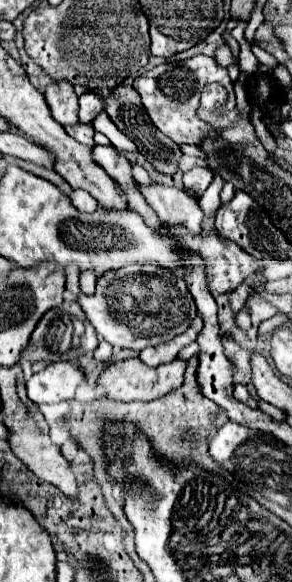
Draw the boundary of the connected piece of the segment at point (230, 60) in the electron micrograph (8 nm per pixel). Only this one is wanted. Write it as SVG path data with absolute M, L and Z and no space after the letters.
M223 46L219 52L217 52L217 56L215 56L215 60L217 60L217 64L221 64L223 68L229 68L229 66L233 66L233 64L237 64L237 58L231 54L231 50L227 48L227 46Z

